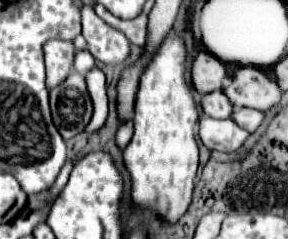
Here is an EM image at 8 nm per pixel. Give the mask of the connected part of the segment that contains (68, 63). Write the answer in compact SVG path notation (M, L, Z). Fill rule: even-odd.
M49 40L43 46L47 66L47 88L55 88L73 72L75 46L67 40Z

